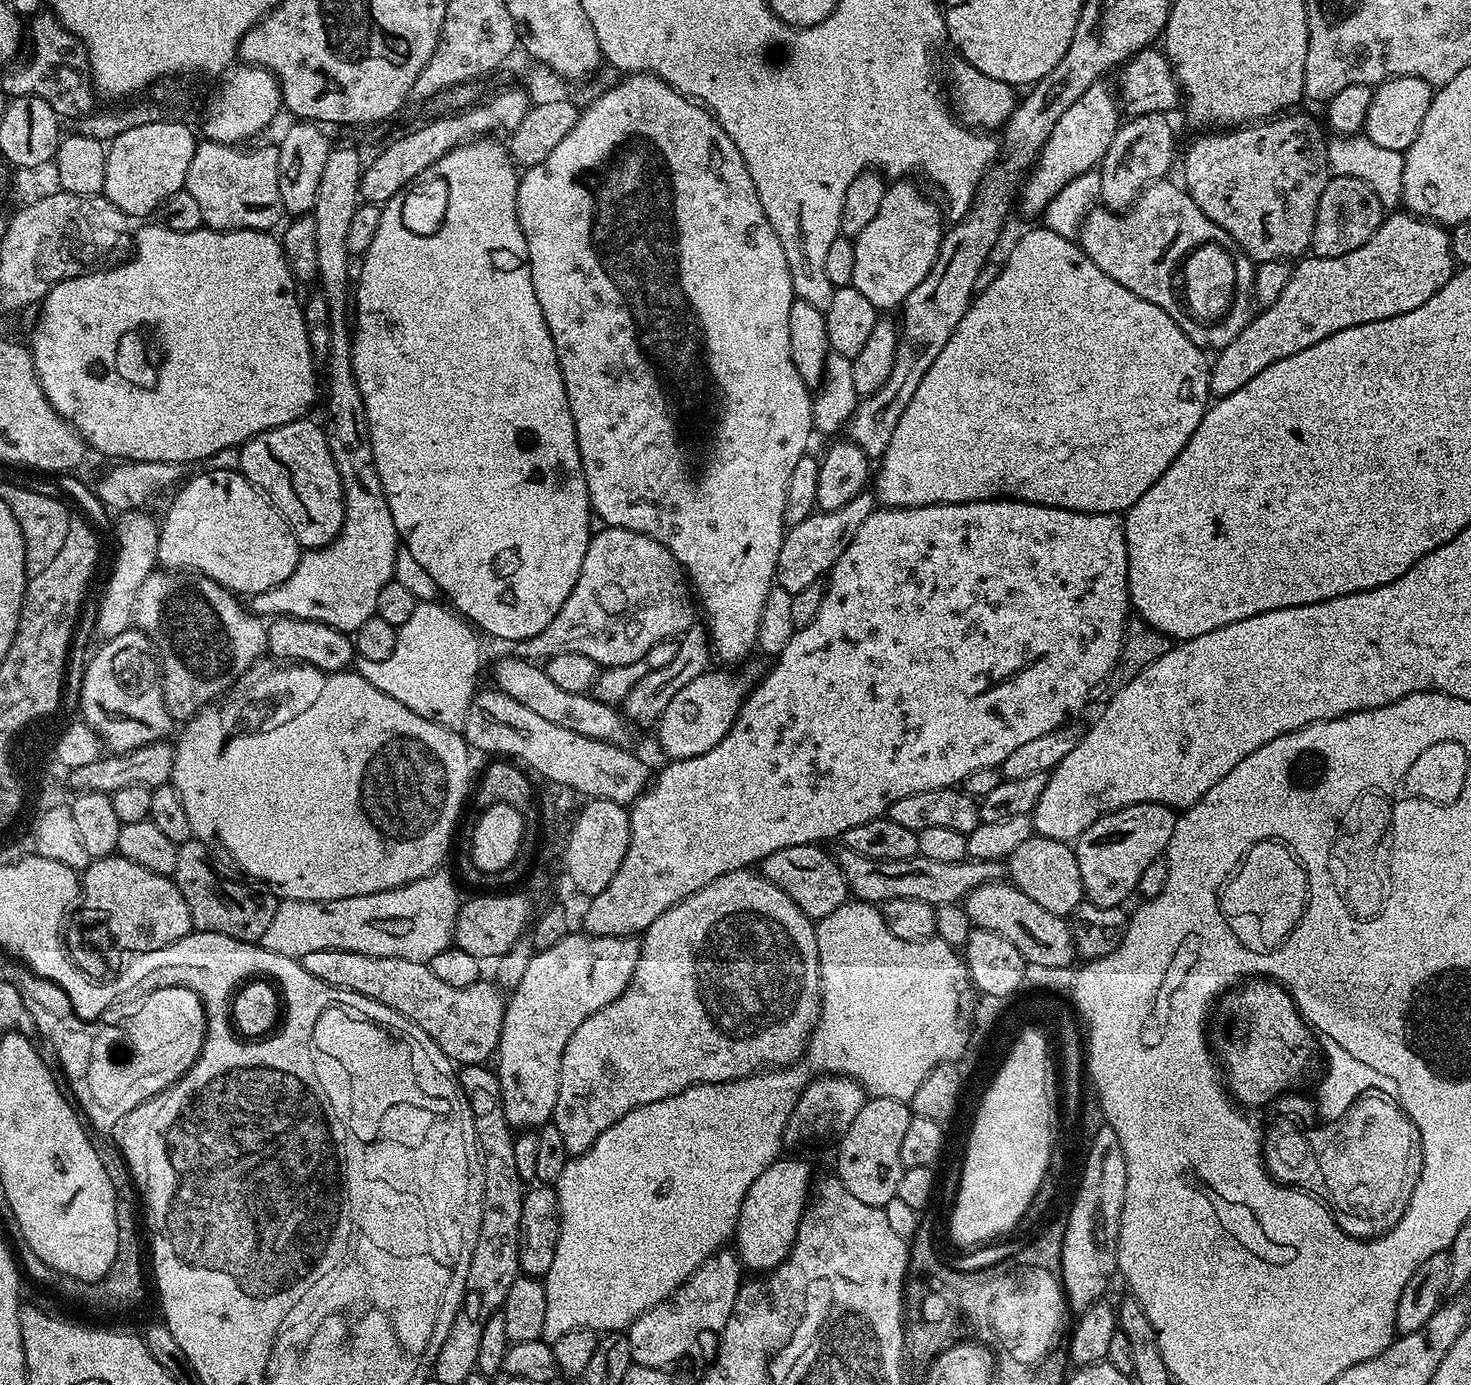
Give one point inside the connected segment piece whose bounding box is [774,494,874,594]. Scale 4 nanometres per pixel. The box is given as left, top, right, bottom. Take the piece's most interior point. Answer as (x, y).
(810, 549)

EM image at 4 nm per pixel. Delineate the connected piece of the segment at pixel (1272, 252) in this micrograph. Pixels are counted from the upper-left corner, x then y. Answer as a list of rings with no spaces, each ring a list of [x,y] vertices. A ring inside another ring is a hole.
[[[1300,111],[1231,130],[1213,131],[1209,140],[1194,141],[1184,156],[1183,187],[1194,198],[1198,210],[1202,210],[1210,222],[1222,226],[1253,262],[1292,262],[1312,247],[1318,198],[1322,198],[1322,190],[1326,190],[1330,179],[1328,140],[1319,122]]]

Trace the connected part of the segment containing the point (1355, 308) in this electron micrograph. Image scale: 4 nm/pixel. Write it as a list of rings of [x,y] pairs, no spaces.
[[[1407,210],[1393,211],[1385,215],[1378,230],[1366,243],[1358,246],[1358,250],[1350,250],[1350,254],[1342,254],[1338,258],[1309,255],[1301,259],[1293,267],[1290,282],[1286,282],[1286,290],[1278,294],[1278,302],[1257,311],[1242,334],[1238,334],[1238,338],[1215,353],[1216,360],[1214,356],[1208,370],[1209,393],[1216,398],[1234,394],[1234,390],[1242,390],[1242,386],[1246,386],[1254,374],[1262,374],[1266,366],[1282,358],[1290,358],[1290,354],[1298,354],[1298,350],[1306,350],[1306,346],[1314,346],[1314,342],[1322,342],[1322,338],[1330,338],[1330,334],[1338,334],[1338,330],[1406,314],[1442,290],[1453,271],[1449,229],[1413,216]]]

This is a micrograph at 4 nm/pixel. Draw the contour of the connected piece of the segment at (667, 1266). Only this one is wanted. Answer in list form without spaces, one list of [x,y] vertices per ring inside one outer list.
[[[800,1067],[761,1070],[751,1076],[742,1076],[738,1080],[722,1080],[718,1084],[693,1084],[691,1088],[673,1096],[643,1104],[640,1108],[624,1113],[622,1119],[615,1120],[586,1151],[569,1159],[554,1185],[560,1203],[560,1237],[558,1250],[554,1250],[554,1262],[542,1278],[546,1290],[546,1310],[542,1318],[545,1337],[557,1340],[562,1338],[562,1334],[575,1328],[591,1328],[597,1334],[626,1330],[643,1312],[671,1296],[685,1280],[692,1277],[694,1270],[698,1270],[702,1262],[706,1262],[706,1258],[725,1247],[724,1239],[733,1235],[736,1220],[740,1216],[740,1207],[746,1198],[746,1190],[750,1188],[754,1178],[758,1178],[758,1174],[781,1155],[784,1127],[810,1079],[810,1073]]]

